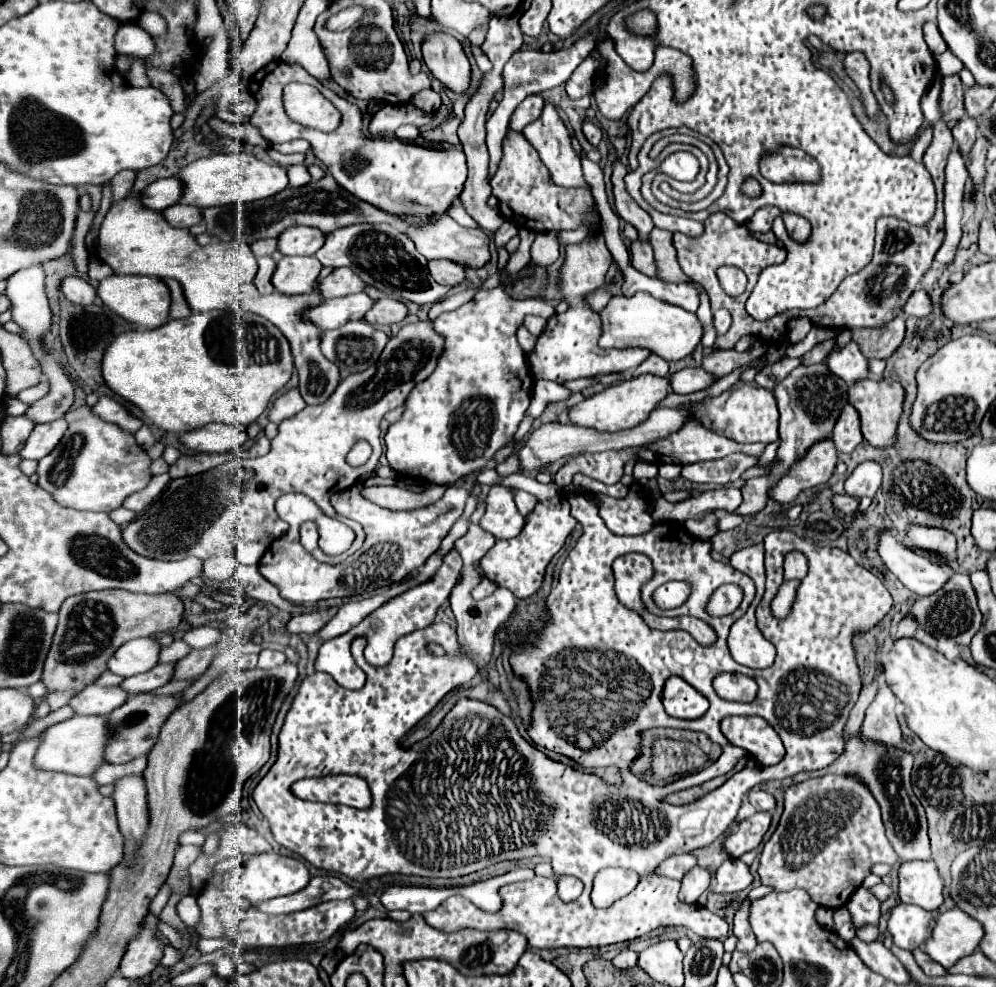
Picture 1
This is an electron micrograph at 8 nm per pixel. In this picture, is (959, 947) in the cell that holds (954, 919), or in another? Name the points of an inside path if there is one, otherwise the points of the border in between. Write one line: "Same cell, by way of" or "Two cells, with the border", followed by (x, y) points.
Same cell, by way of (964, 935)

